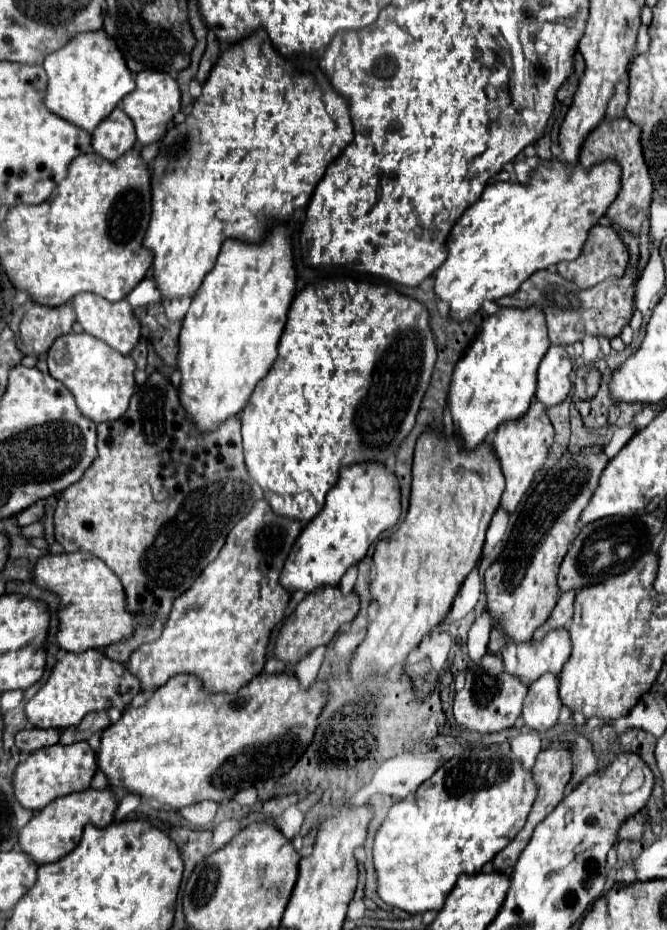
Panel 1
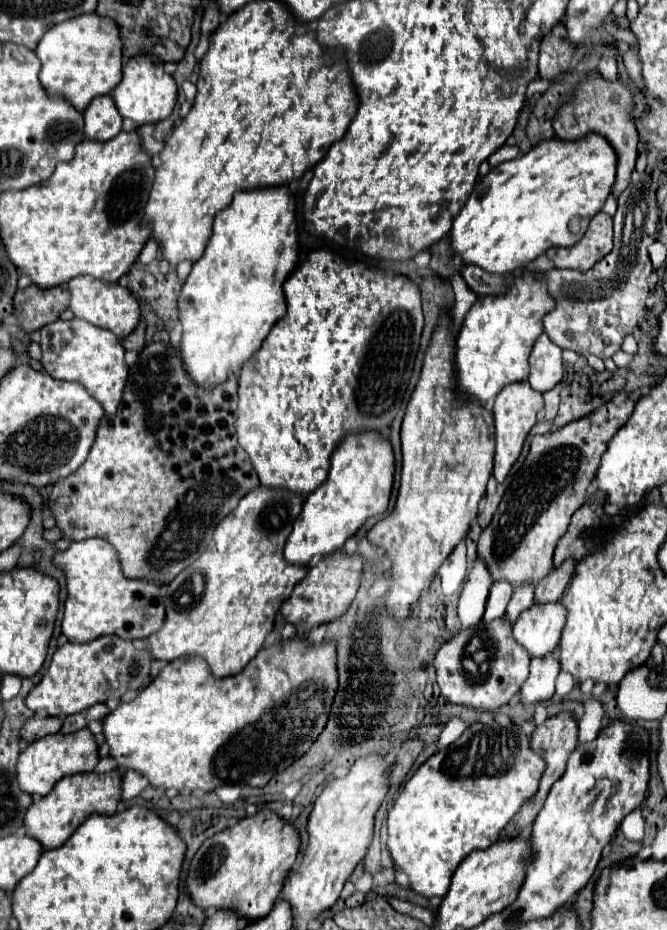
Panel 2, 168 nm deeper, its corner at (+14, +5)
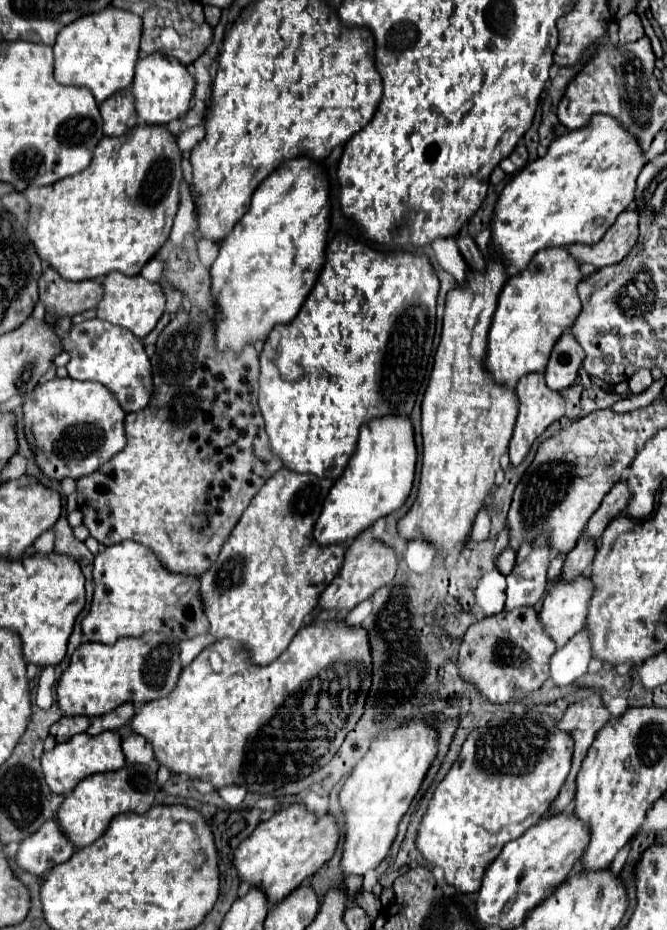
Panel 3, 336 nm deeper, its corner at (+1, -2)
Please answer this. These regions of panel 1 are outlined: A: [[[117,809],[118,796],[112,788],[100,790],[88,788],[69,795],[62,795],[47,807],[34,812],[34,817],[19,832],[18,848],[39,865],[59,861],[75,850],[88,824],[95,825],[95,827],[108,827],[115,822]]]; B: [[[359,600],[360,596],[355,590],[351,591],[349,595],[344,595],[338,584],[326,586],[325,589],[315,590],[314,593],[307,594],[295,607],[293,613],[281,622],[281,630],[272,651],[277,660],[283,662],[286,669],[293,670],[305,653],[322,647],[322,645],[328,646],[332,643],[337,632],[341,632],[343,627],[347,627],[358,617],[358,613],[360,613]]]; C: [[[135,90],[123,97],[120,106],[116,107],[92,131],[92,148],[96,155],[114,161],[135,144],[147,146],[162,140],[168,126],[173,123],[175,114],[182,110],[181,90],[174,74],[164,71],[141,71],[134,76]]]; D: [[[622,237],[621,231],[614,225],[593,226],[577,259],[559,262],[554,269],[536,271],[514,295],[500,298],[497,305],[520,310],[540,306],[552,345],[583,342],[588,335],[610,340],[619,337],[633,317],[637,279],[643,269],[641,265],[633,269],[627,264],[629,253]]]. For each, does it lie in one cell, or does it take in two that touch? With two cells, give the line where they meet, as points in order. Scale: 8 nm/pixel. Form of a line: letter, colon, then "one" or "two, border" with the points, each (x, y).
A: one
B: one
C: two, border (120, 105), (120, 108), (132, 122), (137, 143)
D: two, border (628, 266), (624, 269), (621, 276), (610, 276), (588, 288), (580, 288), (554, 268)

